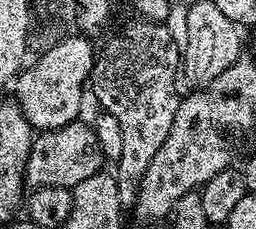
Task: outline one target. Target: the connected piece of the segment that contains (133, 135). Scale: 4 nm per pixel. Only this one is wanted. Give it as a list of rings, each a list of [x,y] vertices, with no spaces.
[[[135,19],[117,37],[112,37],[96,55],[96,65],[92,68],[90,93],[100,100],[100,109],[114,115],[118,119],[118,127],[122,127],[122,155],[115,158],[114,176],[120,188],[121,202],[128,203],[135,198],[140,189],[142,179],[146,175],[146,167],[150,167],[154,155],[158,155],[158,147],[166,143],[166,135],[170,135],[170,123],[174,123],[174,115],[180,106],[181,90],[176,90],[176,69],[182,65],[182,46],[170,35],[167,24],[159,21]]]

